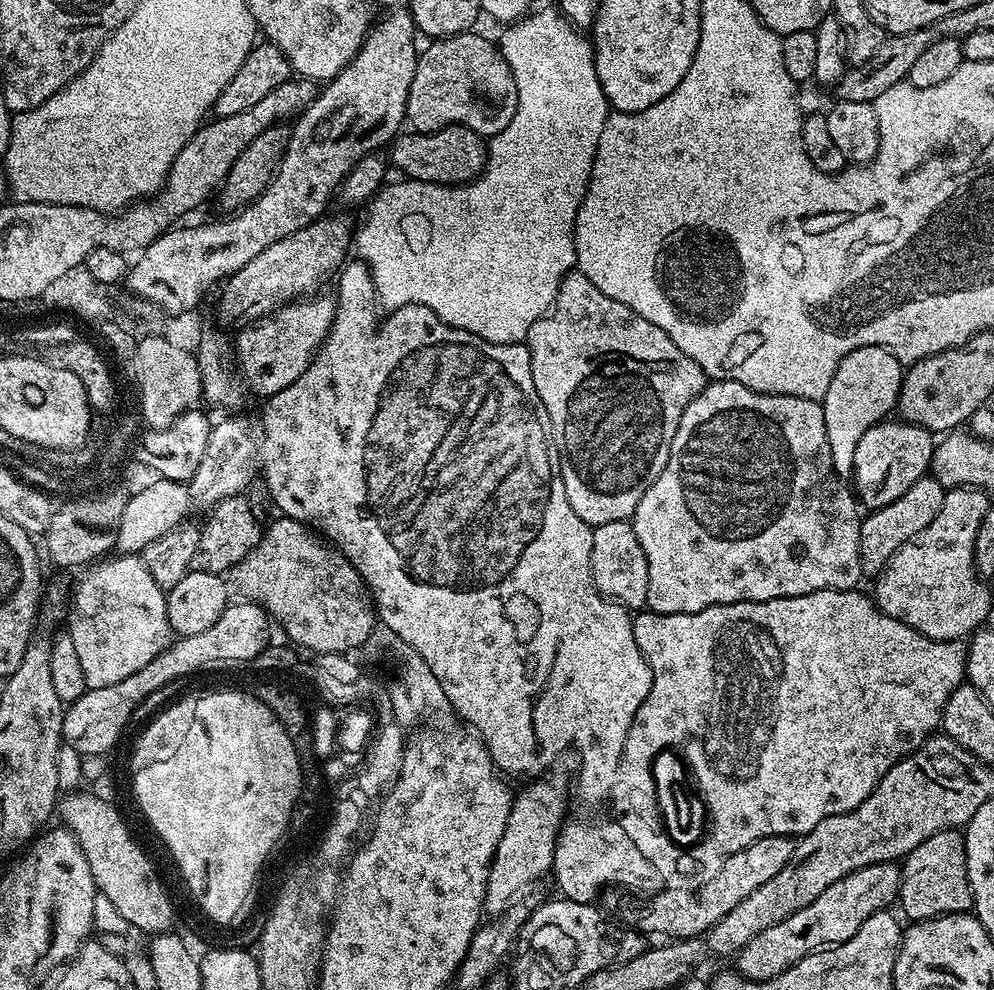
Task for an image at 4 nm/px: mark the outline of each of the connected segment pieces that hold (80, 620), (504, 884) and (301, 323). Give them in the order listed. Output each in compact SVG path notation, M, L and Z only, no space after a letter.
M136 554L109 555L85 572L76 584L76 593L70 596L66 631L74 638L89 686L122 682L130 674L138 674L170 643L165 589L154 582L154 576Z
M556 771L535 777L529 788L515 793L510 818L506 818L506 830L502 830L502 842L498 842L498 850L488 871L484 910L489 917L495 918L505 912L525 889L532 886L527 884L542 879L544 875L547 877L552 871L556 839L569 815L568 796L570 800L570 784L568 788L567 778Z
M331 295L293 300L276 309L270 316L247 325L234 336L234 364L247 391L267 398L286 390L310 366L316 351L324 344L332 328L336 302Z

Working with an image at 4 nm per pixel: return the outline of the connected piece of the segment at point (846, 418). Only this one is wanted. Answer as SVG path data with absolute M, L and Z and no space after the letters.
M887 354L844 356L838 370L834 370L830 390L826 390L822 403L826 418L826 438L830 442L834 470L841 478L852 475L854 450L858 447L862 434L866 434L870 426L881 423L895 409L904 373L902 365Z

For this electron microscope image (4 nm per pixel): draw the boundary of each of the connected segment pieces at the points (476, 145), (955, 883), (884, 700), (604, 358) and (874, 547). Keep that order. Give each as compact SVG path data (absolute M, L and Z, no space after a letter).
M451 124L445 128L439 128L437 132L418 132L408 130L403 134L397 135L391 141L392 156L390 152L390 164L393 169L396 168L401 173L401 177L427 184L451 184L453 186L463 186L473 183L484 171L484 166L488 160L486 151L485 137L480 136L474 130L470 130L461 124Z
M947 828L938 834L930 834L930 838L922 842L922 846L914 846L914 850L910 850L910 854L904 857L900 870L898 908L901 908L912 922L973 911L963 831Z
M827 588L801 596L787 596L786 598L774 598L773 600L743 600L733 604L715 604L701 612L683 612L682 614L670 614L669 616L661 612L640 610L635 613L632 629L634 630L634 642L638 642L638 650L642 650L642 654L648 659L648 665L652 671L652 685L650 686L650 694L646 694L646 702L642 702L642 706L638 706L638 714L626 734L624 760L628 762L636 760L635 763L641 765L652 757L652 752L656 752L656 748L660 748L660 744L680 744L680 748L684 748L684 752L688 752L688 760L692 760L692 764L696 764L696 772L700 772L700 784L704 784L704 792L708 792L708 804L712 804L712 816L716 816L716 829L712 832L711 847L714 849L714 854L722 854L725 858L733 856L736 852L740 852L754 842L758 842L764 836L802 837L810 830L814 830L814 826L818 826L818 822L822 822L831 816L846 814L850 810L854 810L854 806L866 802L866 798L870 798L874 786L878 786L878 782L886 774L886 770L890 770L890 766L897 764L900 759L910 755L916 748L922 747L924 741L941 727L944 718L944 707L950 698L950 694L954 694L957 686L965 683L966 680L966 648L963 643L955 640L931 640L926 638L921 632L906 626L898 618L890 618L886 613L880 611L876 607L875 599L871 595L863 596L860 590L843 592L842 590Z
M578 270L564 275L555 304L548 313L538 318L538 322L534 322L534 326L530 326L526 343L530 354L530 370L534 374L534 390L538 390L538 398L542 398L542 406L546 406L546 414L550 418L560 459L562 486L566 486L566 498L574 514L578 514L582 522L593 526L619 520L631 521L638 502L642 502L642 494L646 494L646 490L658 478L658 474L666 470L670 458L670 446L674 442L674 434L678 430L678 422L682 422L682 414L686 406L690 406L693 398L704 388L706 377L702 366L698 366L694 358L682 354L682 350L674 346L666 330L658 330L658 326L654 326L654 322L646 322L642 314L634 314L630 306L622 306L622 302L614 302L609 296L602 294L602 290L598 290L598 286L594 286L594 282L590 282L590 278L586 278L586 274Z
M929 474L923 476L902 498L890 502L890 506L871 509L860 521L860 570L865 577L875 578L883 572L884 567L894 558L894 554L914 534L926 530L930 522L934 522L934 514L942 510L945 489L936 481L936 477Z

